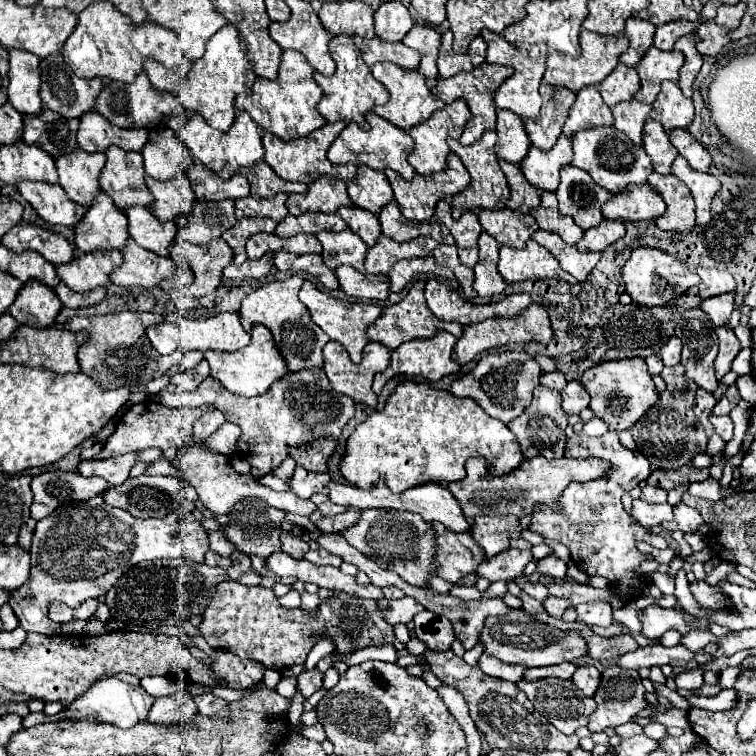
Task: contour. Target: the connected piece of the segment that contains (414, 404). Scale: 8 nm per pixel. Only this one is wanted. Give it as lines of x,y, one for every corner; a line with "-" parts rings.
404,380
404,382
400,382
400,384
396,386
396,390
390,394
390,398
386,400
384,410
378,412
378,414
370,414
370,416
368,416
362,424
358,424
356,430
350,434
350,438
346,440
346,452
344,452
342,460
340,460
340,474
342,474
344,480
348,480
350,484
354,484
354,486
358,486
358,488
364,488
364,490
372,488
372,484
382,478
382,480
388,484
388,488
390,488
392,492
400,494
400,492
404,492
404,490
408,490
408,488
414,488
414,486
420,486
420,484
424,484
424,482
448,484
448,482
454,482
454,480
462,480
462,478
466,476
466,470
464,470
466,460
468,460
468,458
476,458
476,456
484,456
484,458
492,464
494,474
506,474
506,472
518,468
520,462
522,462
522,452
520,452
520,446
518,446
516,436
508,430
508,426
506,426
504,422
500,422
500,420
488,416
472,398
456,398
456,396
452,396
452,392
448,392
448,390
434,390
434,388
432,388
430,384
426,384
426,382

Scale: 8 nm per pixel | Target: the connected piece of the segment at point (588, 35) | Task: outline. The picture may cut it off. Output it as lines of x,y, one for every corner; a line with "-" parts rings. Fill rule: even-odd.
588,30
580,32
580,46
582,46
582,54
574,60
568,54
562,52
552,52
546,58
546,72
544,72
544,82
552,84
552,86
566,86
574,92
578,92
584,86
590,84
600,84
618,64
618,56
628,48
628,38
624,34
620,36
600,36
-
552,68
552,72
548,72

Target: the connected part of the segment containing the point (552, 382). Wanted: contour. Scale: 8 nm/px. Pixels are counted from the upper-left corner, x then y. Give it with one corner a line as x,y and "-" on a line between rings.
554,370
554,372
544,372
542,374
542,384
548,386
548,388
554,388
554,390
562,390
566,386
566,378
560,370

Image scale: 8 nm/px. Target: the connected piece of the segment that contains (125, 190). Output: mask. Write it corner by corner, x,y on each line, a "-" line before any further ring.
110,146
106,150
106,166
100,172
100,188
120,210
130,206
150,206
152,194
144,182
142,154

